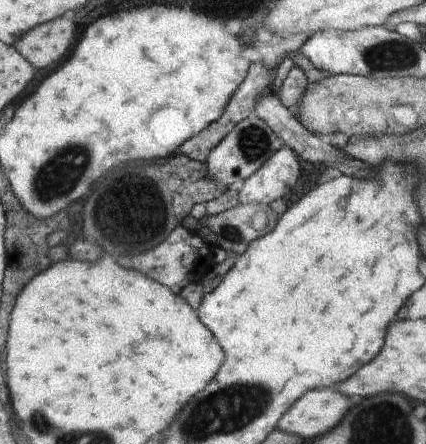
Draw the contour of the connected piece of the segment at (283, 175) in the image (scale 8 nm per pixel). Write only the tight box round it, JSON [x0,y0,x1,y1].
[239,145,300,203]

